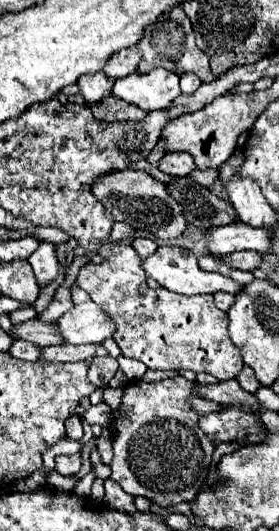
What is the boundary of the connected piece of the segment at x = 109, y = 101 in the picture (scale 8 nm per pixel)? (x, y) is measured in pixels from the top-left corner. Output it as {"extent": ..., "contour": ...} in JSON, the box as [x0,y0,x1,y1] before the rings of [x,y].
{"extent":[92,96,146,122],"contour":[[[106,96],[100,104],[92,106],[92,114],[100,122],[114,122],[114,120],[140,120],[146,116],[144,110],[128,104],[124,100],[116,100],[114,96]]]}

